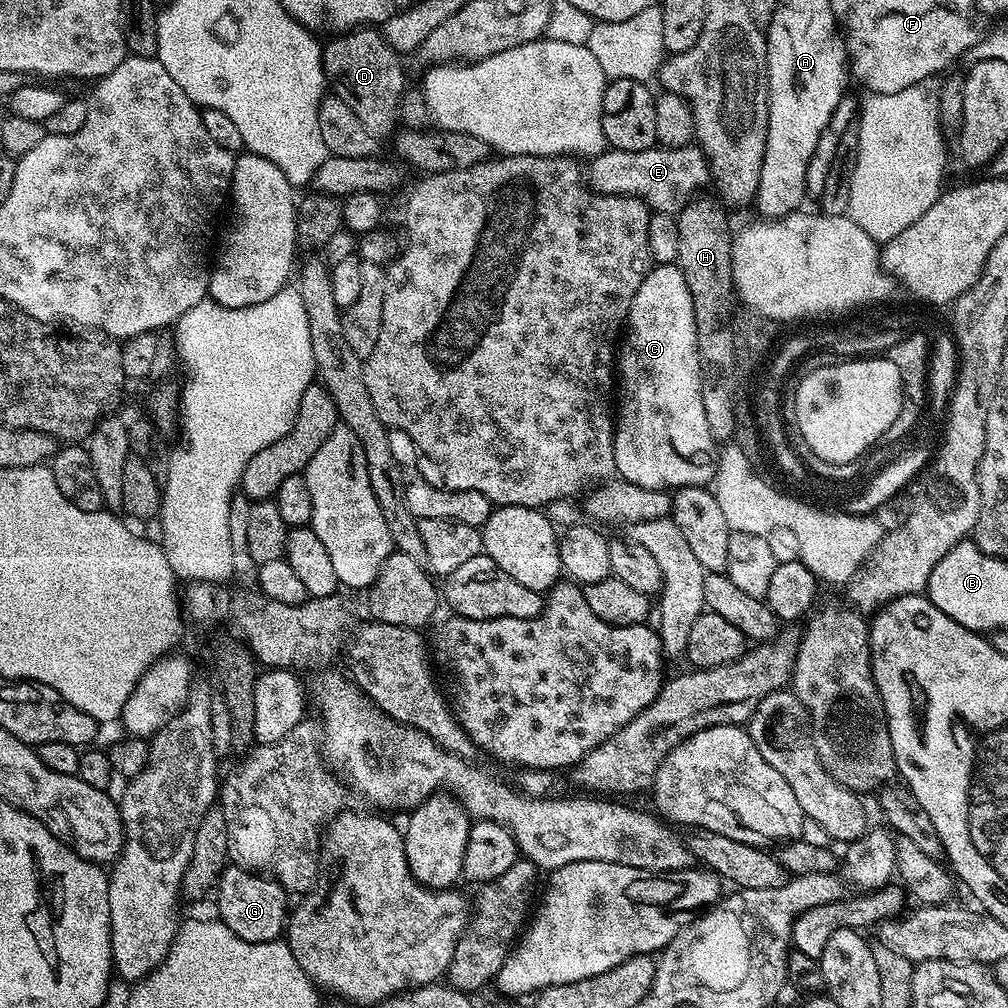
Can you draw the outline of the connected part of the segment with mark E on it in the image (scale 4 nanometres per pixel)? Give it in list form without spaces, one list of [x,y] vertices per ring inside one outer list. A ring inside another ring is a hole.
[[[653,146],[641,152],[627,152],[612,148],[591,157],[586,168],[586,184],[593,192],[611,196],[638,196],[653,209],[664,210],[672,199],[687,201],[691,192],[696,192],[709,175],[704,151],[699,146],[665,148]]]

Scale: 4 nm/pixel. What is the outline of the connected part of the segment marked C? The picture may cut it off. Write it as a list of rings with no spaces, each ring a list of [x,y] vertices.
[[[656,264],[645,274],[642,286],[638,286],[638,294],[634,294],[626,321],[626,335],[618,352],[618,388],[614,454],[619,479],[638,487],[663,490],[707,485],[716,474],[718,456],[715,451],[712,453],[714,441],[710,424],[706,422],[706,410],[702,410],[694,302],[686,278],[676,264]]]

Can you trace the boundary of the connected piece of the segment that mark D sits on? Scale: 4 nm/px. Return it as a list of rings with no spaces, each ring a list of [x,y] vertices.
[[[372,26],[341,31],[329,44],[323,45],[322,51],[325,77],[336,83],[334,95],[358,114],[362,126],[366,126],[372,136],[391,137],[398,128],[400,100],[406,91],[401,53]]]

